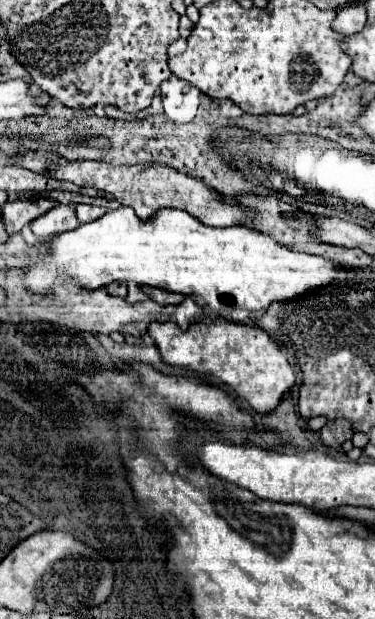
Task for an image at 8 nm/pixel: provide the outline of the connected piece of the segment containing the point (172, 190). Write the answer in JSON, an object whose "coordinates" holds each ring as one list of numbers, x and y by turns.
{"coordinates":[[73,161,73,163,55,163,49,165,47,171,49,177,59,181,71,181,75,185,91,185,97,191,105,191,113,195,113,201,109,201,111,207,119,205,131,205,141,219,149,219,157,209,173,207,187,211,197,221,209,227,229,227,229,225,245,225,253,221,253,211,241,209,237,203,223,203,217,199,217,193,209,189,201,179,193,179,189,175,183,175,175,169,161,167,161,165,111,165,105,161]]}

